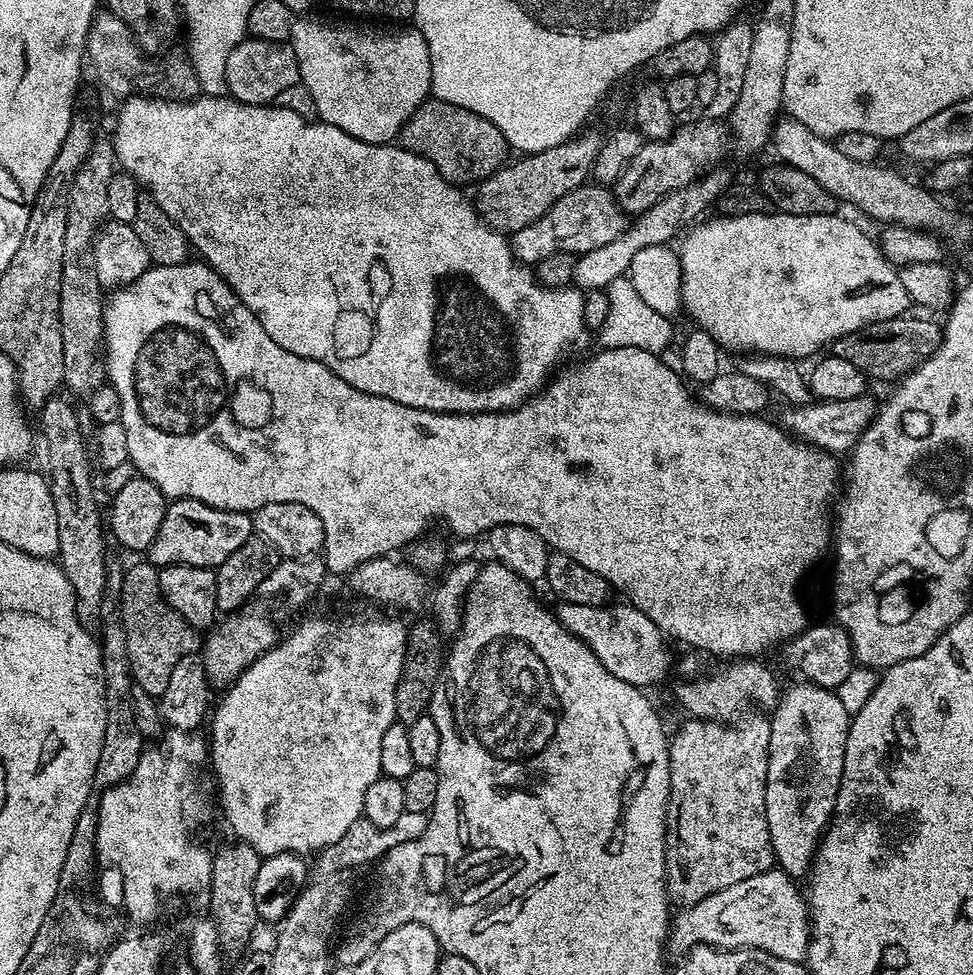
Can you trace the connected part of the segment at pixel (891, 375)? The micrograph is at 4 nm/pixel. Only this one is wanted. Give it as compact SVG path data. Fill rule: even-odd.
M907 315L896 320L883 320L868 324L857 332L838 338L830 346L831 355L844 358L868 378L899 382L910 375L926 358L930 358L940 348L944 340L944 329L932 320L908 320Z

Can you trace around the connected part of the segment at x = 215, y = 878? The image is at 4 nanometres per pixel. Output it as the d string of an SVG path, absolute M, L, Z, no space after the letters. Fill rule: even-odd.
M244 841L216 850L212 861L212 881L206 889L208 904L212 907L210 919L216 925L216 933L225 949L240 948L252 936L258 925L256 903L254 902L254 878L258 874L261 857Z

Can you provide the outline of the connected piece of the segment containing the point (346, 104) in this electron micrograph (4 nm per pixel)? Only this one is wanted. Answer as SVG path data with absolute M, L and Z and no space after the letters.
M313 14L297 15L294 26L292 27L291 46L294 50L294 58L298 58L298 70L300 71L300 83L310 90L310 95L314 97L314 106L316 107L316 116L323 123L330 126L338 126L338 130L346 130L354 138L362 142L371 144L391 144L399 137L401 130L404 129L404 123L422 106L425 100L429 99L432 90L432 75L430 74L430 50L426 46L426 38L415 26L380 26L384 28L359 28L359 23L348 22L352 24L331 24L328 20L323 20L320 16Z

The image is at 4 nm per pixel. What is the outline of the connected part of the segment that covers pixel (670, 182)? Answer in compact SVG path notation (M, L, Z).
M703 122L677 127L664 140L650 140L638 150L637 156L614 185L614 195L621 208L628 214L644 212L666 194L694 183L696 179L715 169L728 152L730 128L724 122Z

